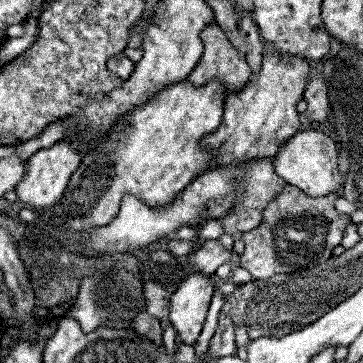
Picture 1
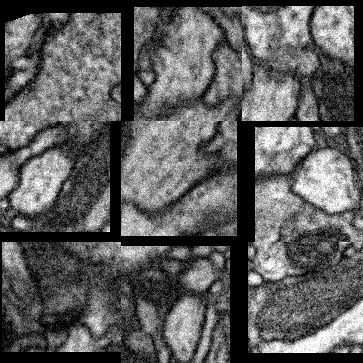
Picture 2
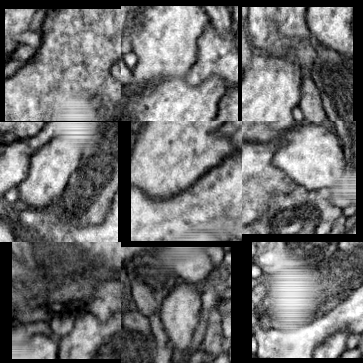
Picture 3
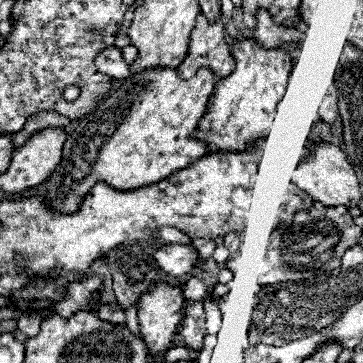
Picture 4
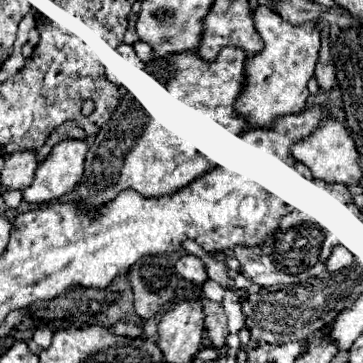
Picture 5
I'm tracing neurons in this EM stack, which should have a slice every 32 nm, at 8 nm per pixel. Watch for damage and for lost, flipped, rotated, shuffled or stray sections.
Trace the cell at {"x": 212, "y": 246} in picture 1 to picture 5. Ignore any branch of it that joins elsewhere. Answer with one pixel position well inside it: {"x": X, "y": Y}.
{"x": 188, "y": 266}

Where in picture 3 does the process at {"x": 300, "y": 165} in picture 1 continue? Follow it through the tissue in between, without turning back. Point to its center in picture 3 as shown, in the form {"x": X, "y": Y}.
{"x": 310, "y": 156}

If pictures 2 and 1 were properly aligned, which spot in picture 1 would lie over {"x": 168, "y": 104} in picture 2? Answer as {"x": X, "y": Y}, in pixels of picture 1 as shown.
{"x": 155, "y": 81}

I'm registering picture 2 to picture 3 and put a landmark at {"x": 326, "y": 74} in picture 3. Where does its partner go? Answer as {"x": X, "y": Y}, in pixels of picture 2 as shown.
{"x": 326, "y": 81}

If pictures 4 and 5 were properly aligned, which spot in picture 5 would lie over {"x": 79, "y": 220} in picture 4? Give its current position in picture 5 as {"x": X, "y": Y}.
{"x": 106, "y": 230}

